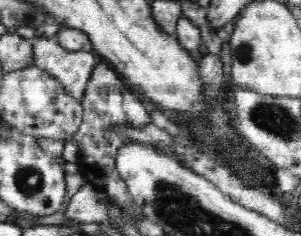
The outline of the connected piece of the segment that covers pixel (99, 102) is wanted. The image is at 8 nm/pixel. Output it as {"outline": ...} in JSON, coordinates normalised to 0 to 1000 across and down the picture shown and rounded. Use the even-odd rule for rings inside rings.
{"outline":[[[329,271],[299,318],[282,398],[269,415],[276,453],[272,521],[262,551],[239,576],[262,627],[262,661],[252,682],[266,708],[262,729],[276,737],[286,775],[296,775],[332,822],[352,822],[359,847],[395,873],[395,881],[442,881],[445,852],[429,822],[415,767],[405,763],[379,661],[392,619],[415,593],[415,572],[375,534],[475,534],[502,525],[498,453],[475,449],[462,403],[449,407],[382,297],[369,297],[355,271]]]}

